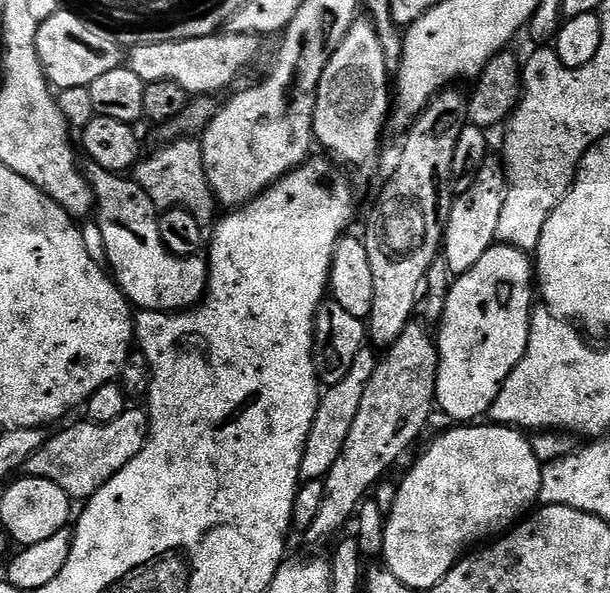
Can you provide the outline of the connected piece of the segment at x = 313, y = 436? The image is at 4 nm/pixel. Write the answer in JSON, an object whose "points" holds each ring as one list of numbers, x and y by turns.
{"points":[[363,347,356,355,352,367,348,367,348,375,340,379,340,383,329,386,319,396,316,419,312,423,312,431,308,431,308,439,302,456,303,482,322,481,332,471,332,463,344,448,344,439,348,439,348,431,352,431,352,419,356,419,356,411,360,411,360,399,364,399,364,387,368,387,368,379,372,379,372,371,378,366,375,350]]}

